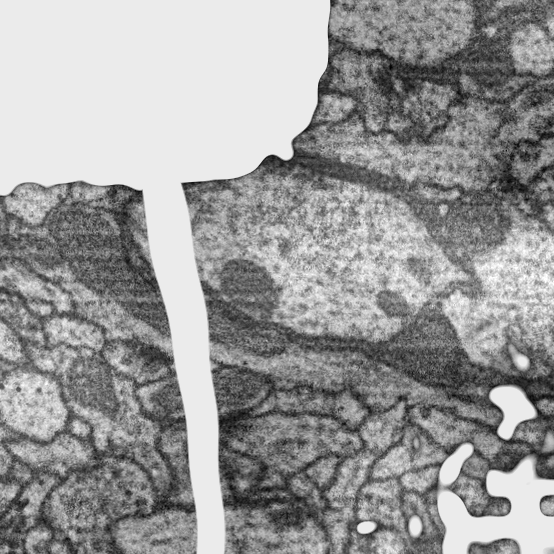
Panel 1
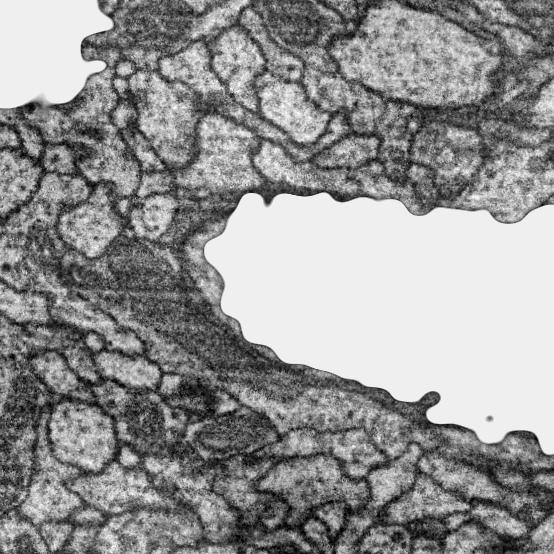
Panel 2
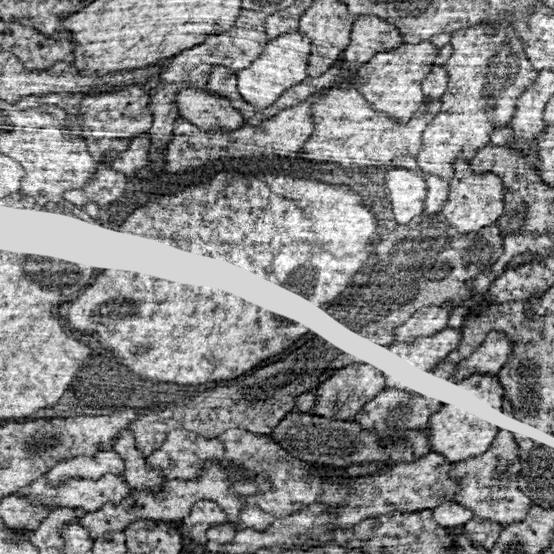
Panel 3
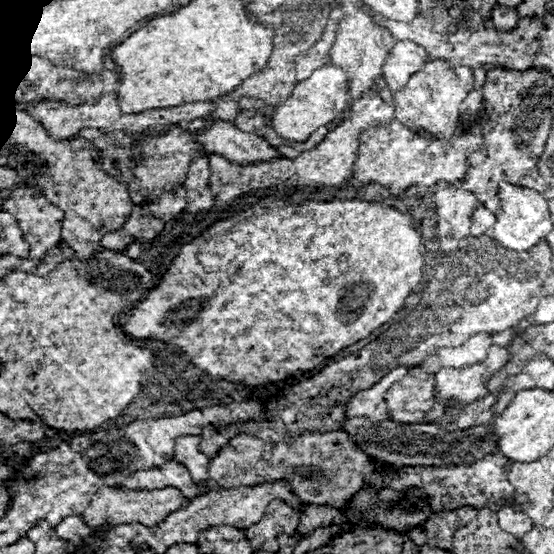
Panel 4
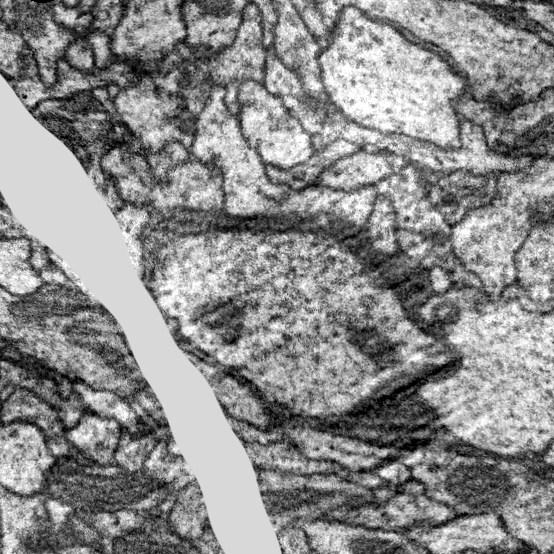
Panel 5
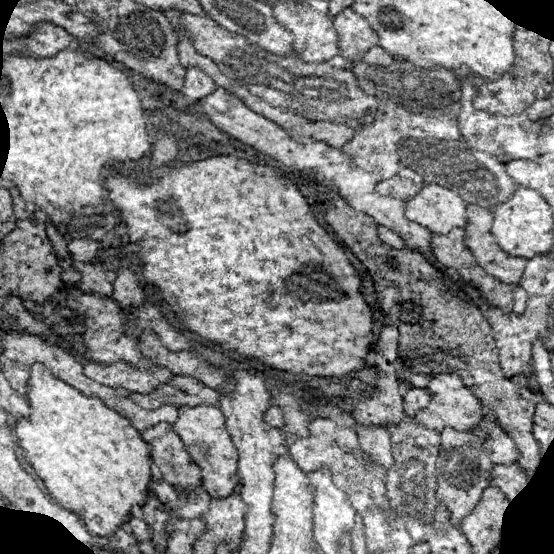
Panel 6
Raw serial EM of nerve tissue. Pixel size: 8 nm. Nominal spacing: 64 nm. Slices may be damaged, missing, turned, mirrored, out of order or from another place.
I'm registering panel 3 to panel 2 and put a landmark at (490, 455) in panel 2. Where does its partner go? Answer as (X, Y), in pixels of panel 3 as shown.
(49, 447)

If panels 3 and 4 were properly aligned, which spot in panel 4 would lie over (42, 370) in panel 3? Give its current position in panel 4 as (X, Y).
(103, 382)

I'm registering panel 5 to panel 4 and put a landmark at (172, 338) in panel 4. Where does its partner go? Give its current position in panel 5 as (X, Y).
(400, 375)

